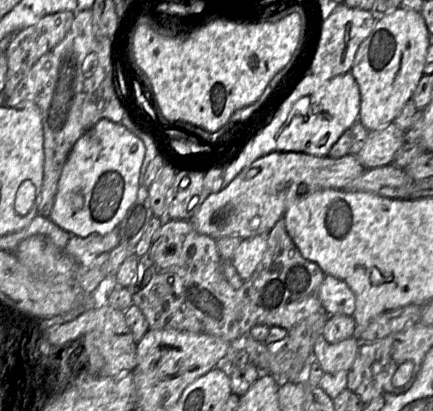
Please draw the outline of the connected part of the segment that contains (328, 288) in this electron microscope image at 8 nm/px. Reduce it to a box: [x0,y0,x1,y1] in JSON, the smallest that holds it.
[319,275,355,316]

